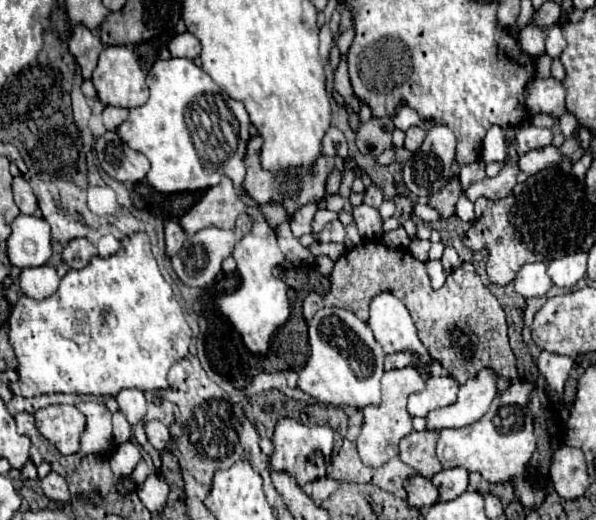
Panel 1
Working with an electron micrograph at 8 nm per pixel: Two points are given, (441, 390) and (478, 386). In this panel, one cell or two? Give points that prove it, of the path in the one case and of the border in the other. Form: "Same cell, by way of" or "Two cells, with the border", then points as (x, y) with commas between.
Two cells, with the border (426, 417), (432, 410), (454, 404), (457, 400), (459, 385)

